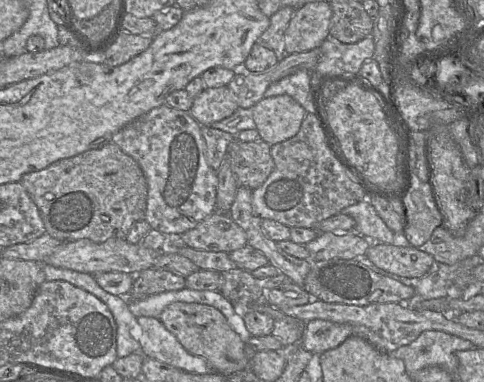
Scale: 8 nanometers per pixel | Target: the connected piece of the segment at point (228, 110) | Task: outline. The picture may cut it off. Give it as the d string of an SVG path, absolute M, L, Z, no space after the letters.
M228 86L206 87L193 98L189 113L201 126L211 126L231 116L237 108L235 96Z

